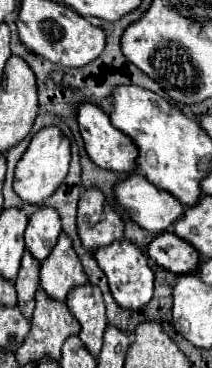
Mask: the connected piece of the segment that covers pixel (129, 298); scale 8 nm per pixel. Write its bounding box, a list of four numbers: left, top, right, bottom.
[94,241,154,309]

